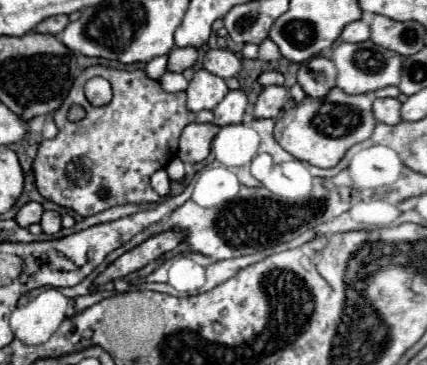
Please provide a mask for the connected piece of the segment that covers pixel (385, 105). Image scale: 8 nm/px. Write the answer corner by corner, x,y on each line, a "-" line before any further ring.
375,99
373,103
375,119
387,125
397,125
401,121
399,109
401,109
401,103
397,99

